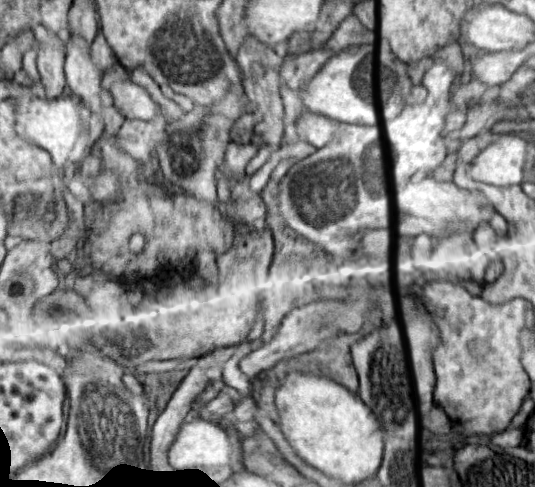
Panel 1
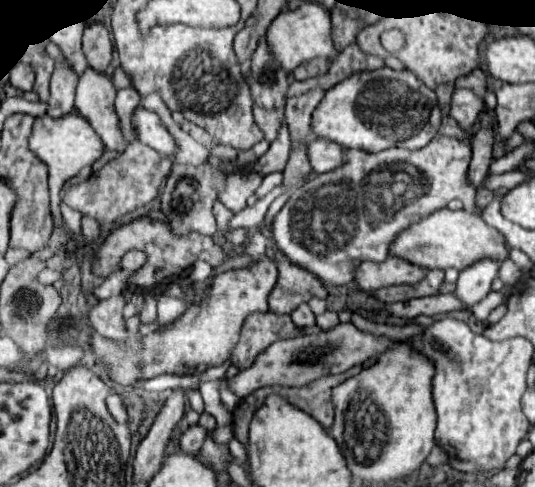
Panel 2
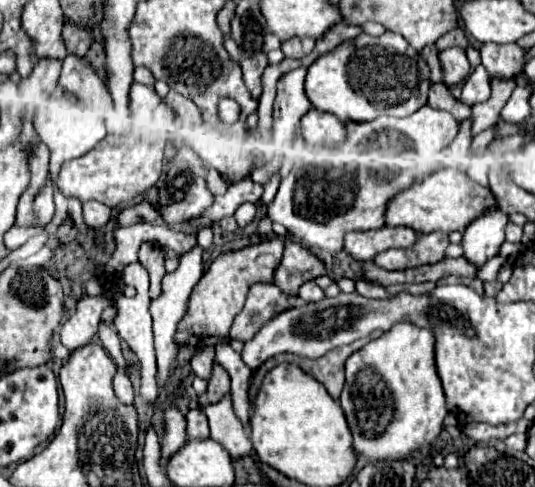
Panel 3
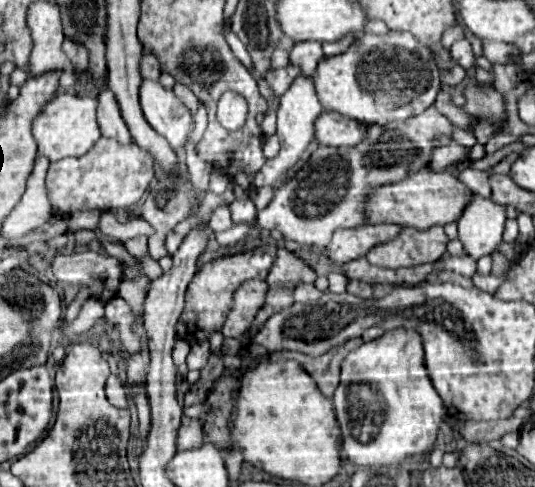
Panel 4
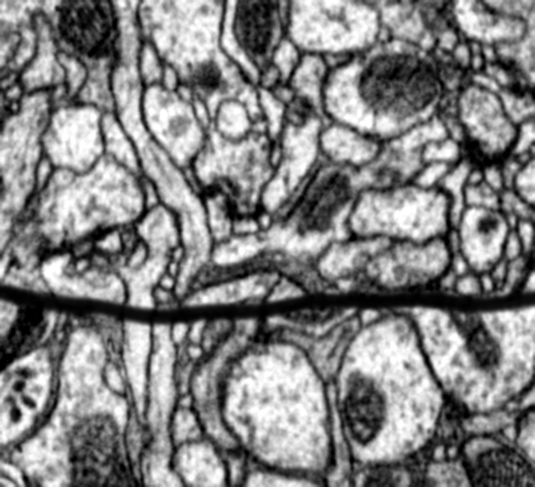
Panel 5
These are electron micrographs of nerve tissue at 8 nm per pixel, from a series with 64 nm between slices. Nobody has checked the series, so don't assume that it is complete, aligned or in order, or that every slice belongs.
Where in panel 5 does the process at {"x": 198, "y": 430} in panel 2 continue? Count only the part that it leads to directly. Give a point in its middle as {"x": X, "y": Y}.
{"x": 185, "y": 427}

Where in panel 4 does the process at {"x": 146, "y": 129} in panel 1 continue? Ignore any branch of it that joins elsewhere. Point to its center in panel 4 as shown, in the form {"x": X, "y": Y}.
{"x": 115, "y": 177}

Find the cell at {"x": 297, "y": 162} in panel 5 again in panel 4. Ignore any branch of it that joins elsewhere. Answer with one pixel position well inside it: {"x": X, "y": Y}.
{"x": 299, "y": 107}

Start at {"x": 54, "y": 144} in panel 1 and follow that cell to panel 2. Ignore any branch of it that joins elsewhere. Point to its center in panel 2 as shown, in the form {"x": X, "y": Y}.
{"x": 66, "y": 146}

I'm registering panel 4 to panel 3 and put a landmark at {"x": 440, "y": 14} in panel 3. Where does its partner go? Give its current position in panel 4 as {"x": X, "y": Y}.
{"x": 446, "y": 15}

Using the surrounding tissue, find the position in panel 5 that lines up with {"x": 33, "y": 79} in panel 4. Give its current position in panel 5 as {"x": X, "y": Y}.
{"x": 33, "y": 86}

